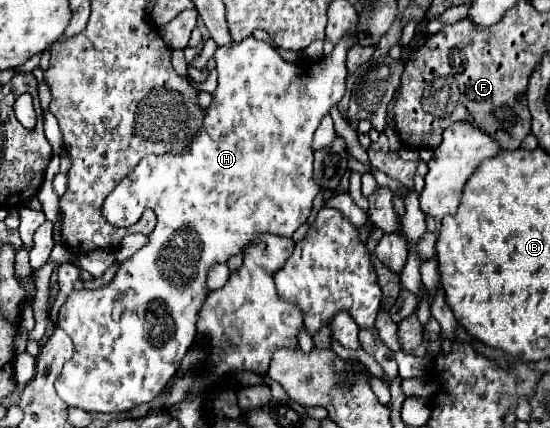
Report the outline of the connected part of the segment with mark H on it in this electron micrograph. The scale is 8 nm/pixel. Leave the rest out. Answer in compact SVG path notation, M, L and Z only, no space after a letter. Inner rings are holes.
M357 26L351 30L351 34L343 40L339 40L339 44L335 44L333 52L323 58L321 62L315 62L306 66L299 66L296 63L290 63L281 58L279 52L271 46L265 44L261 40L255 40L253 36L245 38L243 42L231 42L227 46L221 46L215 50L215 62L217 62L217 88L211 94L211 106L203 110L203 124L199 128L199 132L195 134L195 138L191 140L191 144L181 152L181 154L163 154L163 156L145 156L137 168L123 180L117 184L117 188L107 196L107 200L103 202L103 216L113 224L113 226L133 226L145 208L151 208L157 214L157 226L155 230L147 236L147 244L143 248L139 248L129 260L125 260L115 278L99 288L99 290L75 290L67 302L63 304L63 308L59 310L59 326L69 334L69 338L73 340L75 352L71 356L71 360L63 366L61 376L55 382L57 394L63 402L67 402L69 406L87 410L87 412L127 412L131 408L135 408L137 404L143 402L151 402L155 396L161 394L161 390L167 386L167 382L175 376L175 372L181 366L183 356L187 354L187 350L191 348L195 334L197 334L197 316L199 310L205 302L205 278L211 266L227 262L231 256L245 252L245 248L261 234L277 234L277 236L293 236L293 232L307 222L311 208L313 208L313 200L315 196L323 190L315 178L313 178L313 134L317 130L317 126L321 124L323 116L329 114L331 106L335 106L343 94L345 94L345 82L347 82L347 52L357 44Z

